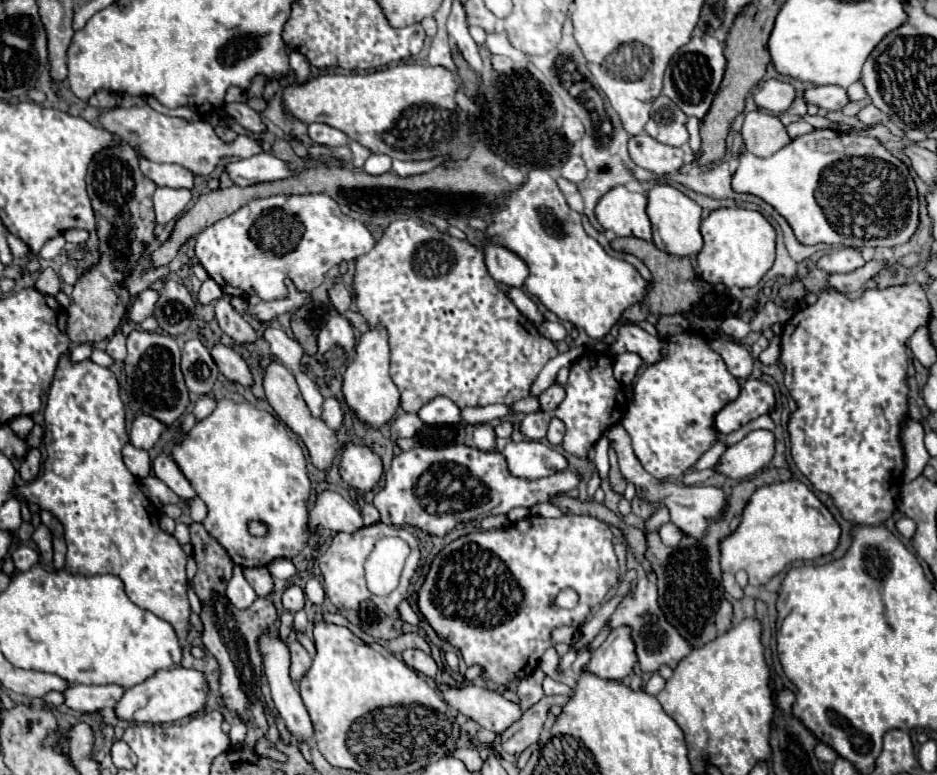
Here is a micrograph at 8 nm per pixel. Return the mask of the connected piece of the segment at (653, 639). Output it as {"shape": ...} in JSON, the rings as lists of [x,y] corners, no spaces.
{"shape":[[[645,576],[637,578],[635,586],[623,596],[615,612],[609,616],[607,626],[609,628],[619,628],[619,626],[631,628],[631,638],[635,642],[635,654],[639,660],[639,668],[645,674],[657,672],[659,666],[663,664],[675,668],[679,660],[691,652],[691,646],[687,646],[687,640],[679,634],[679,630],[675,630],[675,626],[671,626],[667,618],[663,618],[663,612],[659,610],[659,602],[657,602],[657,584],[649,582]]]}

